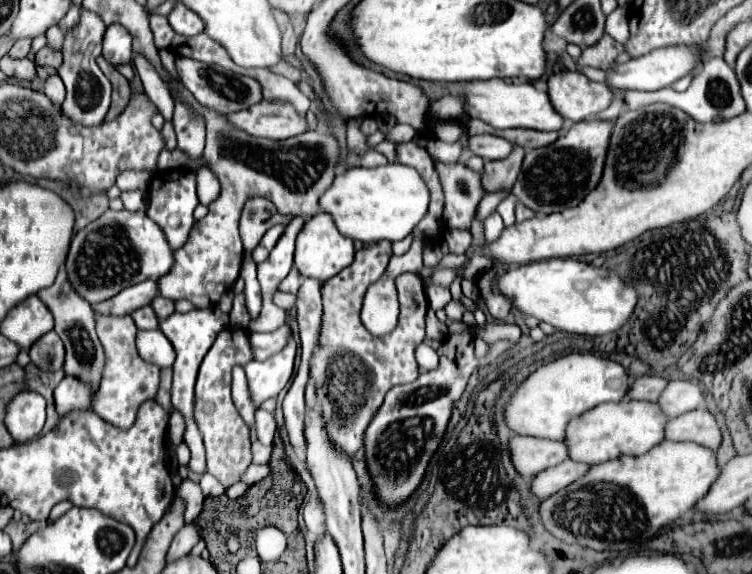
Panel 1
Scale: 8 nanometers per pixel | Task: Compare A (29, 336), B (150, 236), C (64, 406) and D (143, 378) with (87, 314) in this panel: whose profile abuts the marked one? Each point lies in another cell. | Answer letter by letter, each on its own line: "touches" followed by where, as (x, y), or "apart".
A: touches (49, 310)
B: touches (75, 287)
C: touches (79, 382)
D: touches (105, 355)

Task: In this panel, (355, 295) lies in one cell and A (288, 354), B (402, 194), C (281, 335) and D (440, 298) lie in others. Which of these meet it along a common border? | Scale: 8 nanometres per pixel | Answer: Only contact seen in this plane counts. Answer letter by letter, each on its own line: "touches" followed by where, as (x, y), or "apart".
A: apart
B: touches (379, 241)
C: apart
D: touches (426, 294)

